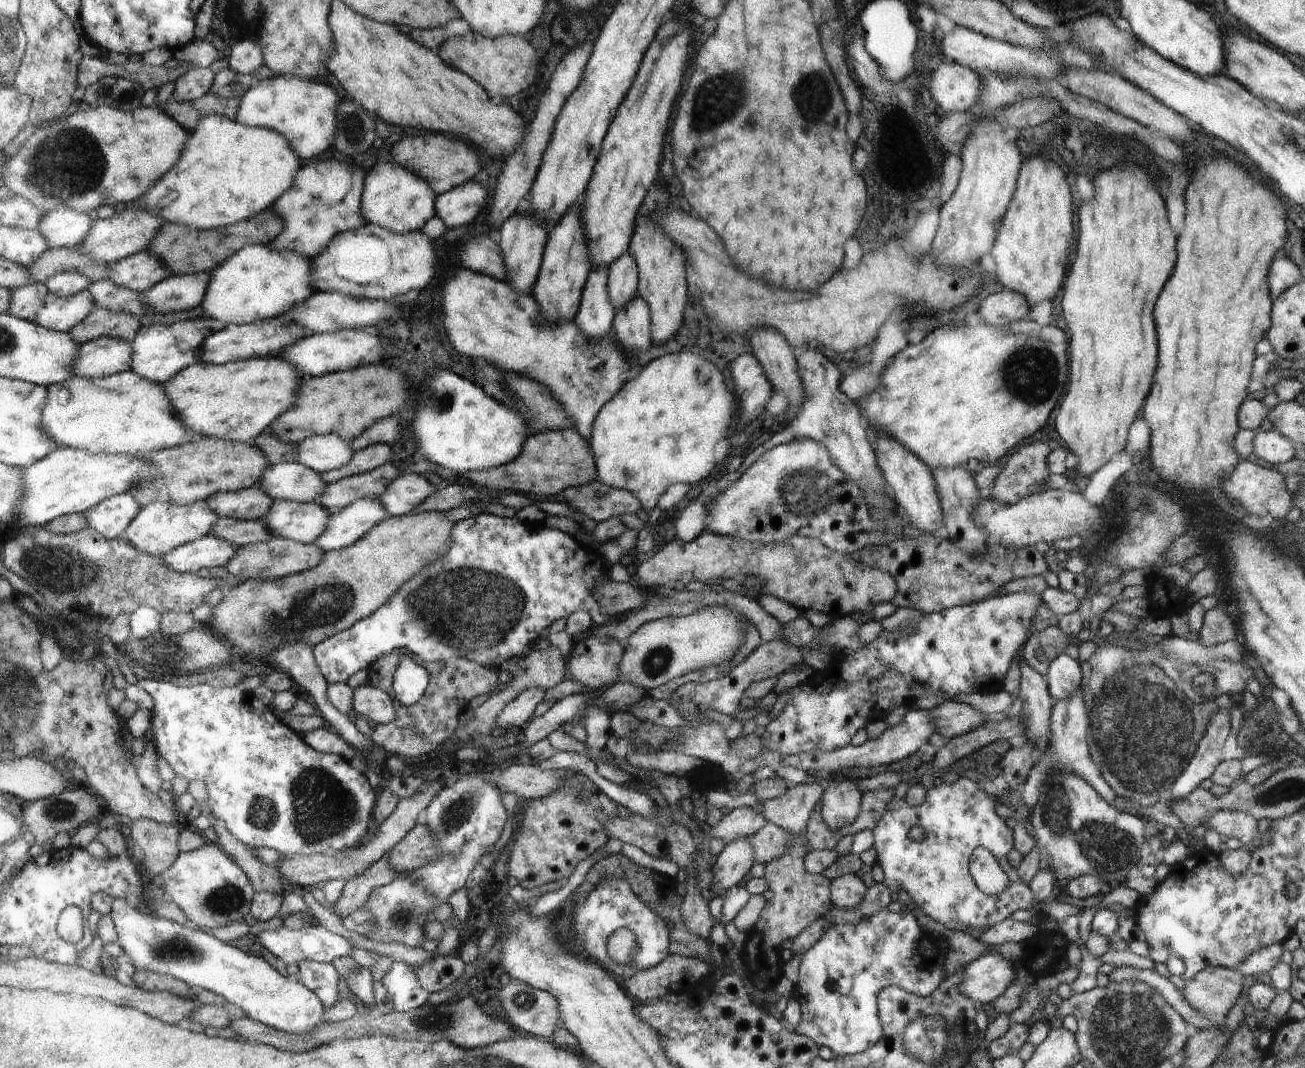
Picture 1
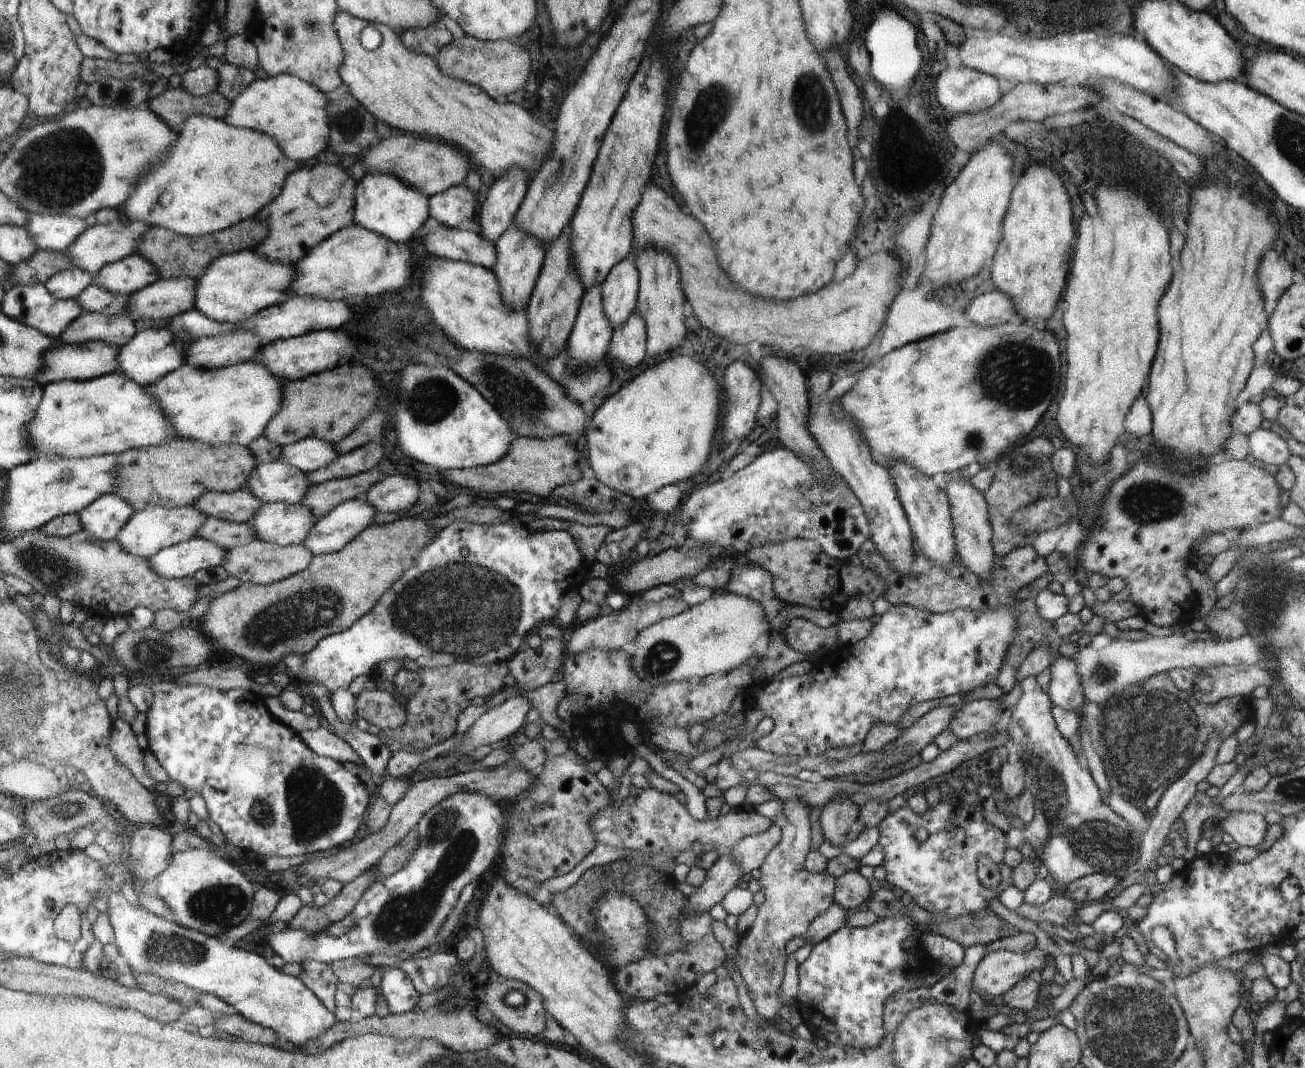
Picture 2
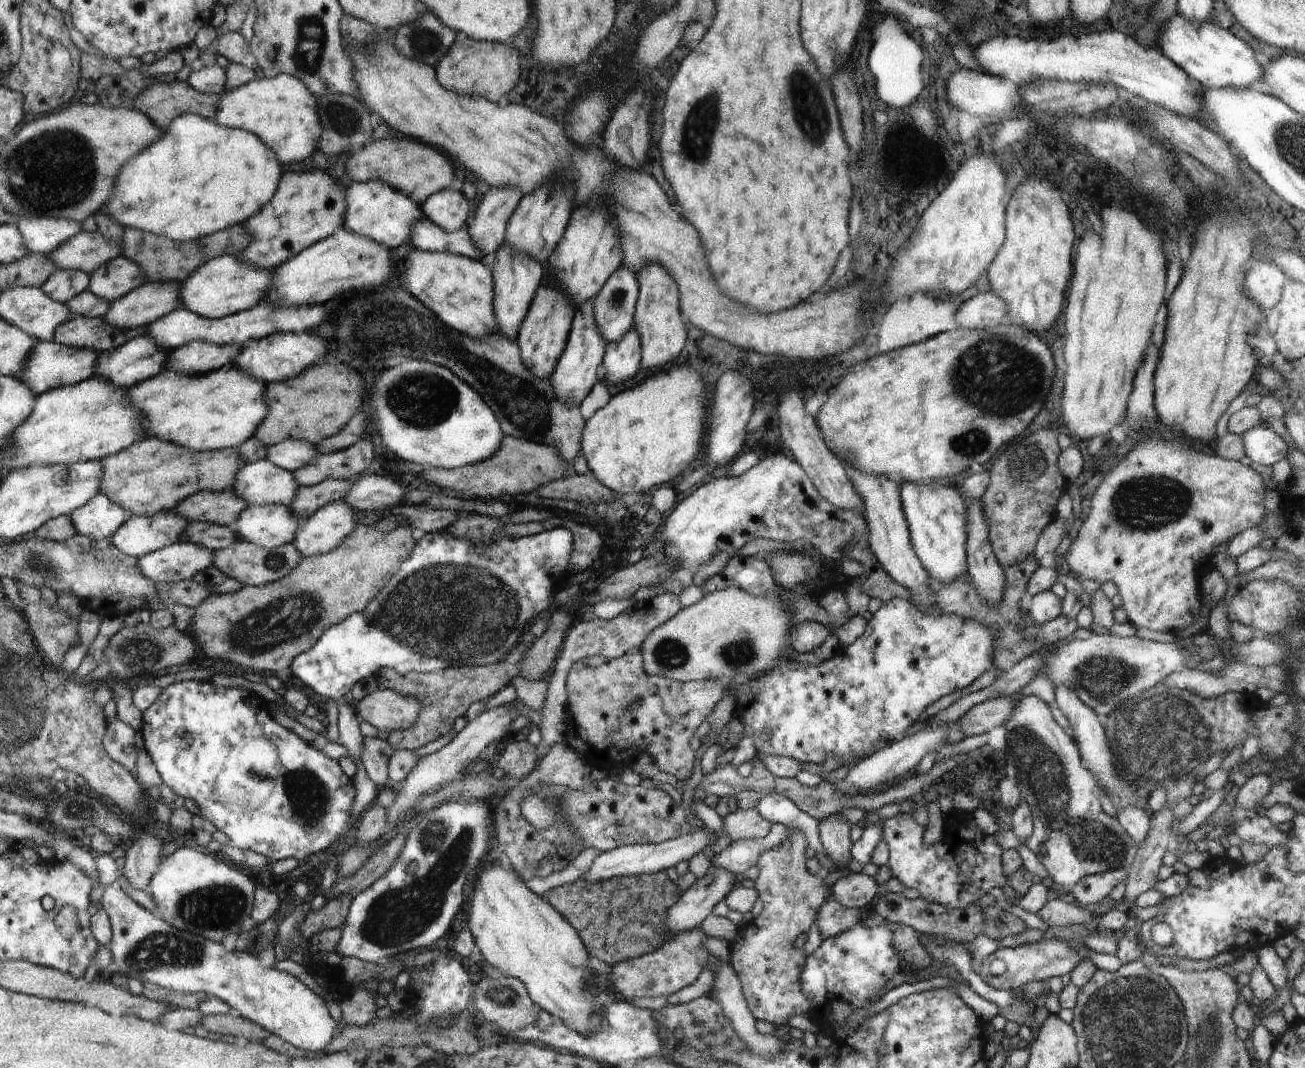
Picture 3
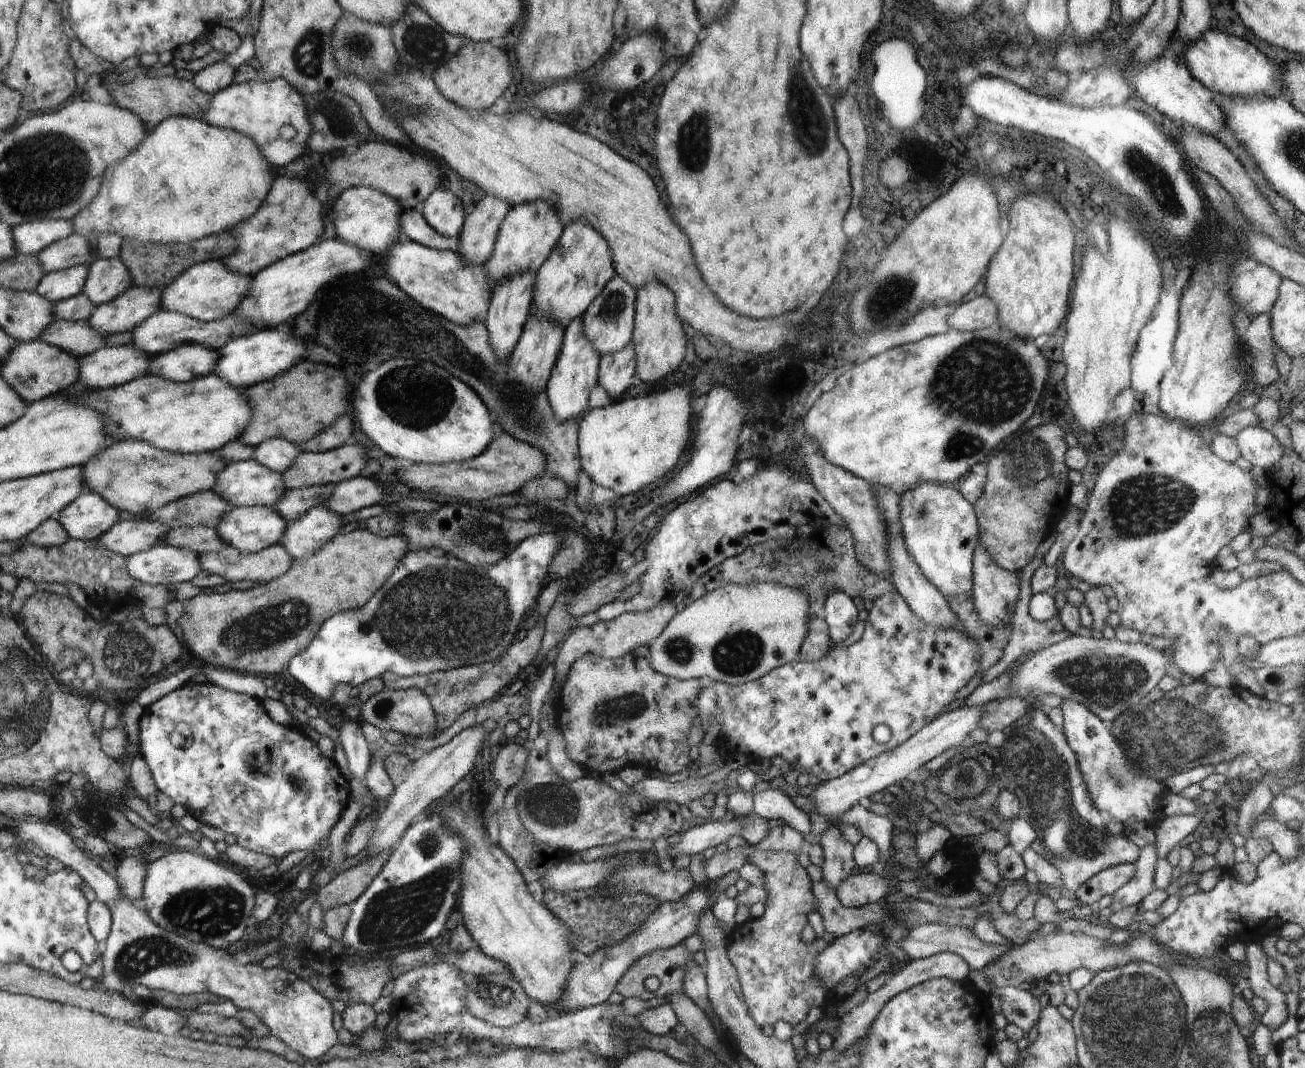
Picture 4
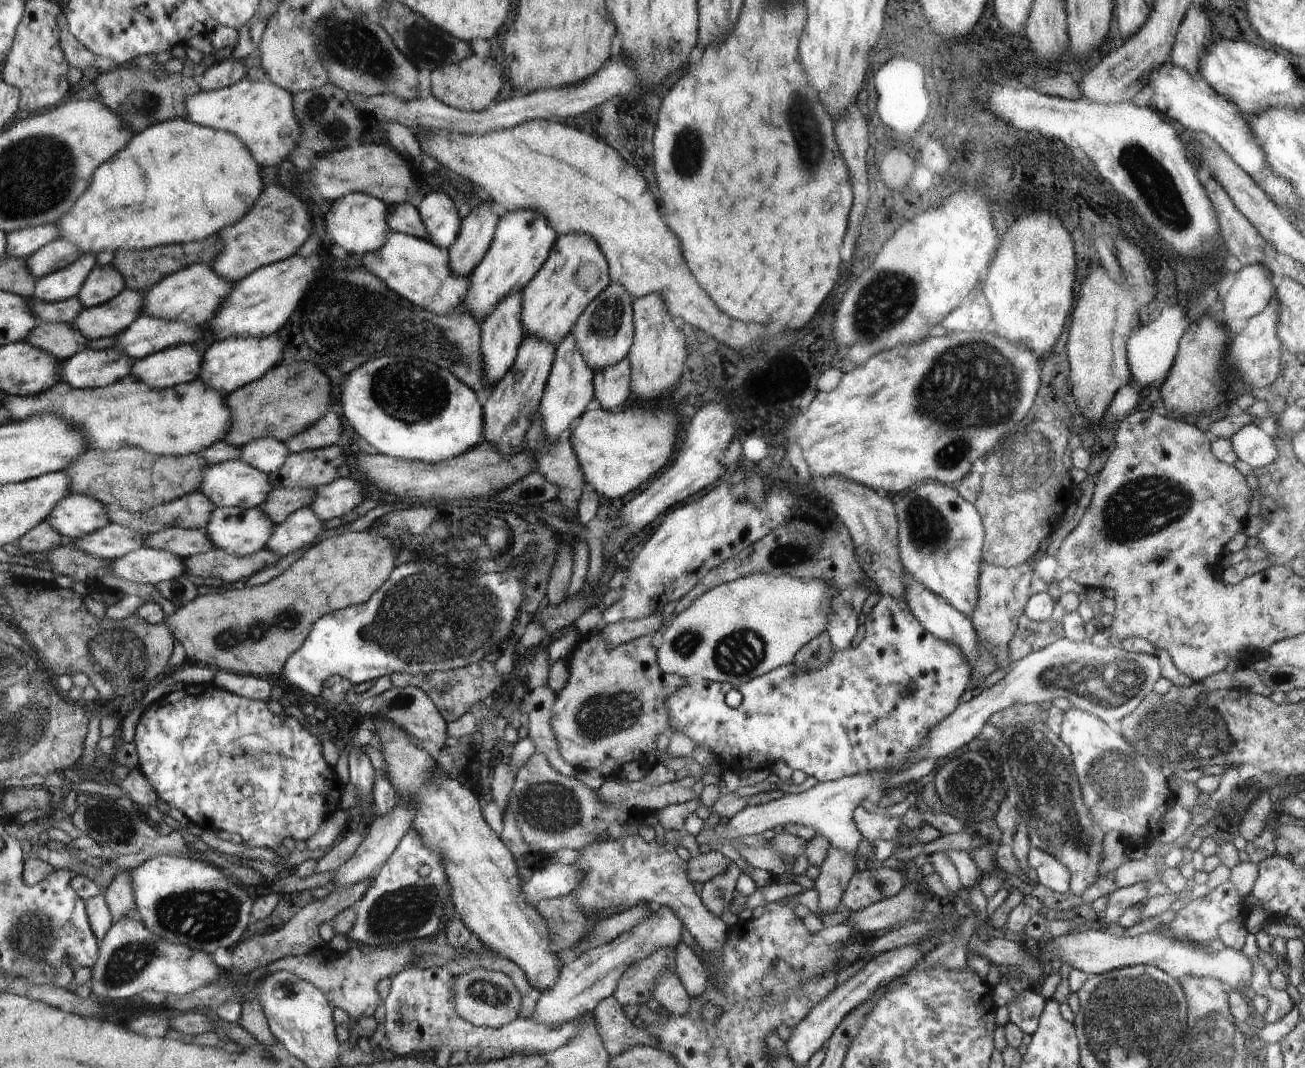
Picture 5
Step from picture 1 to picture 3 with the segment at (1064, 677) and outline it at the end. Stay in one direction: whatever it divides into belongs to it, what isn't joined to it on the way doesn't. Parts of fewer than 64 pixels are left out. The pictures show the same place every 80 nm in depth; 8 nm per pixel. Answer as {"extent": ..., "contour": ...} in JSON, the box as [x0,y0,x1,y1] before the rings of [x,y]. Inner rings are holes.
{"extent":[1054,683,1151,813],"contour":[[[1062,683],[1056,685],[1054,689],[1055,702],[1054,704],[1064,713],[1064,716],[1069,720],[1068,732],[1074,740],[1076,746],[1079,748],[1082,764],[1087,768],[1096,778],[1100,788],[1104,787],[1116,808],[1120,807],[1140,807],[1145,811],[1151,813],[1147,806],[1147,800],[1135,792],[1131,785],[1127,784],[1117,774],[1115,766],[1113,765],[1113,758],[1111,750],[1107,745],[1106,732],[1101,720],[1096,717],[1095,712],[1087,707],[1082,700],[1077,697],[1075,690],[1068,685]]]}

